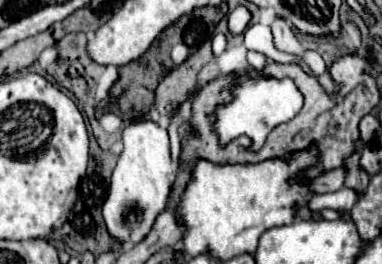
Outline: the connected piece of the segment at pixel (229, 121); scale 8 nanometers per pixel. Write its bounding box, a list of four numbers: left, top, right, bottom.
[213,50,303,152]

